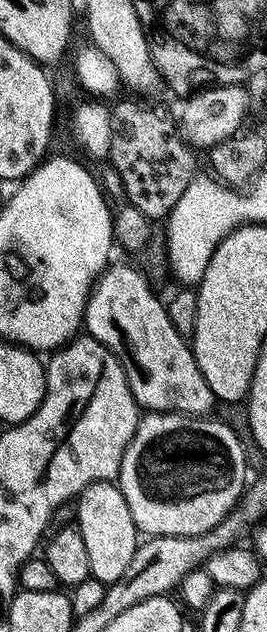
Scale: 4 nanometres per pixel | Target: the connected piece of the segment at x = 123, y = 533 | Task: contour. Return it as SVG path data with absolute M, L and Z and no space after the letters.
M89 481L80 493L80 506L76 509L75 524L82 531L86 551L90 554L92 576L110 586L122 579L122 571L130 567L138 544L136 520L130 515L130 507L122 495L119 484L112 481Z

